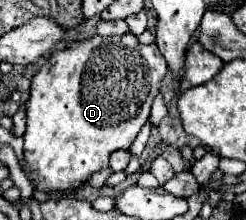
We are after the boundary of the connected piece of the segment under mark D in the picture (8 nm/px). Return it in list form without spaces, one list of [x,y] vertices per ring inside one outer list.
[[[124,33],[124,35],[112,37],[112,39],[102,39],[100,35],[96,35],[96,37],[92,37],[92,39],[74,41],[74,43],[66,45],[64,49],[58,49],[58,51],[50,53],[48,61],[38,69],[38,73],[36,73],[34,79],[32,79],[30,99],[28,99],[28,103],[26,103],[28,127],[26,127],[26,133],[24,133],[24,163],[22,163],[22,167],[26,167],[26,169],[30,171],[30,181],[34,183],[34,187],[36,187],[38,191],[50,191],[50,193],[74,189],[74,187],[86,183],[86,179],[90,177],[90,173],[108,167],[110,155],[112,155],[116,149],[130,149],[130,145],[132,145],[134,139],[138,137],[140,129],[142,129],[144,123],[148,121],[152,101],[154,101],[154,97],[160,93],[162,77],[166,75],[166,71],[168,71],[168,67],[166,67],[164,59],[158,55],[156,45],[144,45],[144,43],[140,43],[134,33]]]

